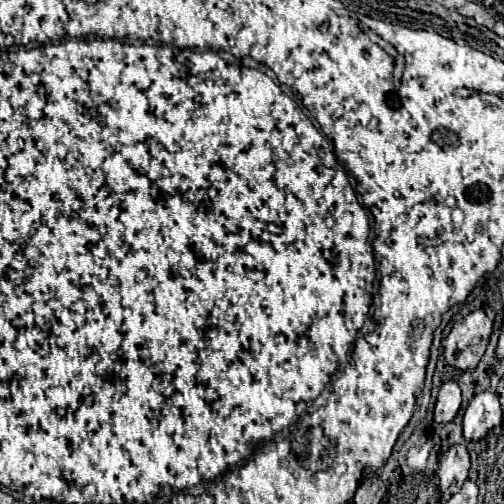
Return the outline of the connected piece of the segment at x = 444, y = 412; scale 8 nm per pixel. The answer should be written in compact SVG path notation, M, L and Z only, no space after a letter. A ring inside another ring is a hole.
M445 382L437 394L433 418L437 424L447 424L455 418L457 410L461 406L461 390L457 382Z

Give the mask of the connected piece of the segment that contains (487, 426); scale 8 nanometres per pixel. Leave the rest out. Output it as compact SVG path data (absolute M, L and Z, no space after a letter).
M491 392L475 394L469 402L467 412L463 416L463 436L465 440L481 440L489 430L501 424L501 404L499 398Z

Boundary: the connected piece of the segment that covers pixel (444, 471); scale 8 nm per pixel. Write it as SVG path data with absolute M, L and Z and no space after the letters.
M455 444L449 448L447 456L443 456L441 464L439 464L439 490L443 494L455 494L455 490L459 490L459 486L463 486L463 482L467 480L467 472L469 472L469 452L465 446Z

